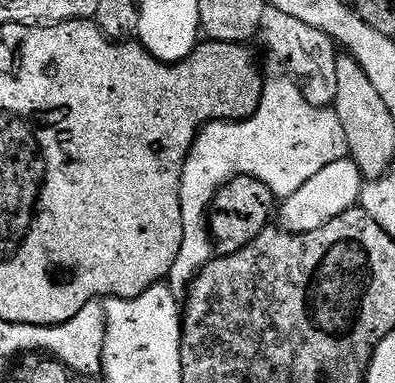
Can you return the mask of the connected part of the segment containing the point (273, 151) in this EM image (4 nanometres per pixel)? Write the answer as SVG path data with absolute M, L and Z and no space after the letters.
M289 77L265 80L262 100L254 115L237 121L206 124L194 139L180 177L180 209L184 221L184 241L176 253L168 286L175 293L189 288L198 272L212 258L212 236L202 207L209 208L225 183L238 175L259 179L276 197L296 193L304 181L316 177L324 165L347 158L346 138L340 117L330 107L317 107L304 97L302 88Z

